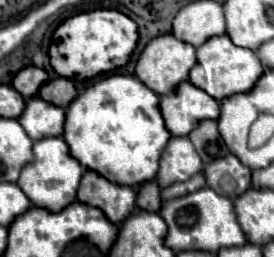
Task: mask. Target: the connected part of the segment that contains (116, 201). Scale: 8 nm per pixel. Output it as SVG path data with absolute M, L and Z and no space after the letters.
M86 171L82 175L78 201L102 209L106 217L116 225L120 225L134 211L134 199L136 195L132 187L114 185L94 171Z

